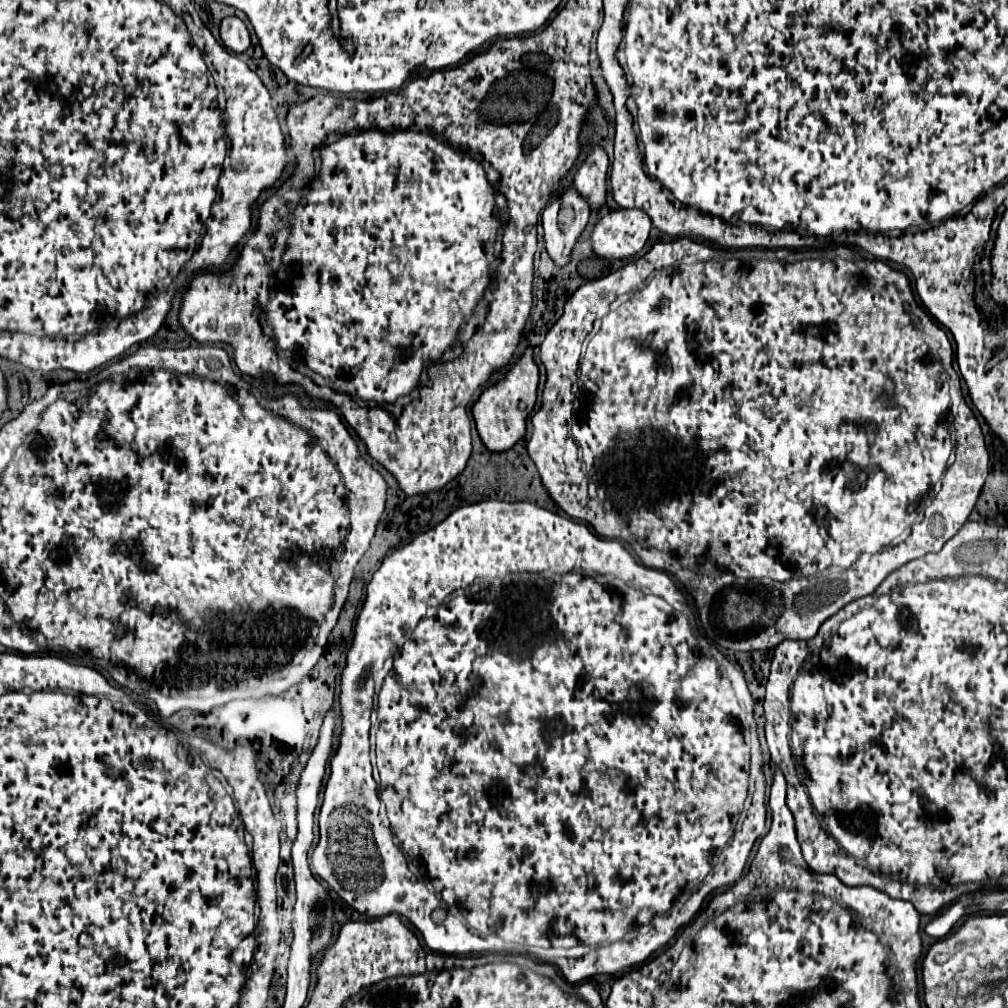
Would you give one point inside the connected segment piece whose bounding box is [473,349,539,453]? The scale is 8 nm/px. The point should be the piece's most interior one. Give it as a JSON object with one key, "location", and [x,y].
{"location":[500,422]}

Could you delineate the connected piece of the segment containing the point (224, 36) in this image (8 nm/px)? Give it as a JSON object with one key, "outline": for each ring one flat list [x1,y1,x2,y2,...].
{"outline":[[225,17,221,21,221,41,233,53,243,53,251,45,249,31,239,17]]}

